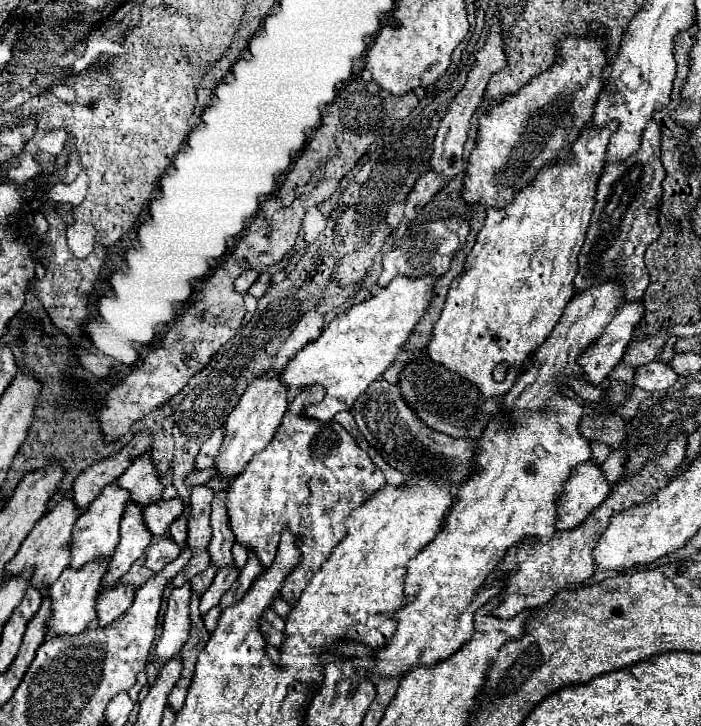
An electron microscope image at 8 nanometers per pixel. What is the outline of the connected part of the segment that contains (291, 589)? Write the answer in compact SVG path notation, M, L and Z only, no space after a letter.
M312 385L304 391L300 391L290 403L284 413L284 419L274 435L274 439L268 443L268 447L252 457L252 463L248 463L246 471L238 475L228 491L228 525L234 533L236 543L246 547L246 551L252 551L256 559L262 563L262 567L270 567L274 561L274 555L278 551L280 533L284 529L290 529L296 541L300 543L302 561L296 569L290 571L290 575L282 583L282 599L284 601L298 601L302 589L308 585L310 577L322 567L322 563L328 559L332 549L344 539L346 535L346 519L348 515L360 507L370 495L374 495L380 487L386 485L384 473L368 459L368 453L362 451L352 435L340 427L340 423L320 423L316 419L302 417L302 407L322 401L324 389L318 385Z

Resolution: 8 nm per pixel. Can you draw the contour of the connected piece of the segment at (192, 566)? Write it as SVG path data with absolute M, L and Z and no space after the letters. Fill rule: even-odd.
M206 485L194 487L190 495L190 513L188 513L188 537L186 545L192 551L192 559L182 567L182 571L172 577L172 587L182 587L192 577L202 573L210 565L208 545L212 539L210 527L212 491Z

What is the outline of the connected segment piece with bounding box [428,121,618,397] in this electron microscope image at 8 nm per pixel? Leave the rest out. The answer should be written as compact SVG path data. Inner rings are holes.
M616 121L602 129L586 127L570 149L562 151L556 165L544 167L536 179L524 187L512 201L512 207L500 211L488 209L484 227L476 237L476 245L466 257L464 273L452 281L440 319L434 325L428 355L432 361L458 373L480 389L482 397L504 395L516 383L516 377L528 355L540 347L558 323L566 303L572 299L574 275L578 271L578 253L586 239L590 215L596 205L596 181L606 161L606 145L616 131ZM506 363L506 377L496 381L492 371Z

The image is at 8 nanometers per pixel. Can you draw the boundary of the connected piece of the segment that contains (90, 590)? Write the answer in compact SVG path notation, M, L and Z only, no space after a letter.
M96 559L90 561L88 565L84 565L82 569L66 569L54 585L48 587L46 595L52 599L52 615L50 621L46 623L46 633L54 633L58 635L78 635L82 633L88 623L92 623L96 619L96 599L100 593L100 579L106 573L106 565L110 559Z

